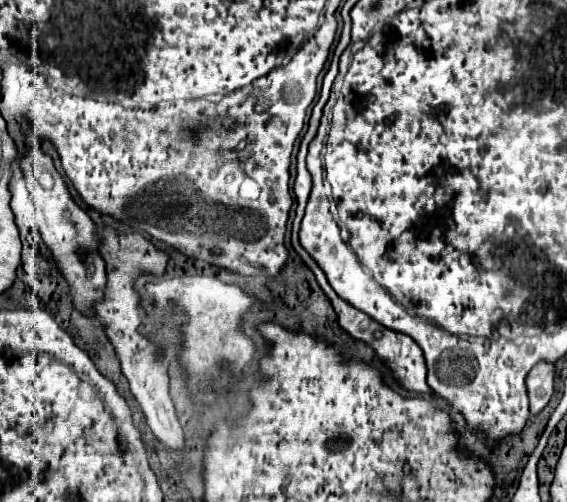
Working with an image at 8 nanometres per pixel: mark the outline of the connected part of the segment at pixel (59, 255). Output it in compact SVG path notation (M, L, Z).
M41 148L29 150L29 154L25 154L19 164L25 166L23 174L25 174L31 198L35 200L35 212L37 212L37 220L39 220L39 226L41 226L41 236L53 252L55 266L61 270L63 278L71 286L71 296L73 296L75 306L83 312L95 314L93 302L101 296L101 290L105 286L105 262L99 256L93 256L93 276L87 276L87 266L81 262L81 258L75 252L77 246L87 246L87 248L95 246L95 242L93 242L93 238L95 238L93 220L73 202L61 174L53 166L53 160L45 152L41 152Z

